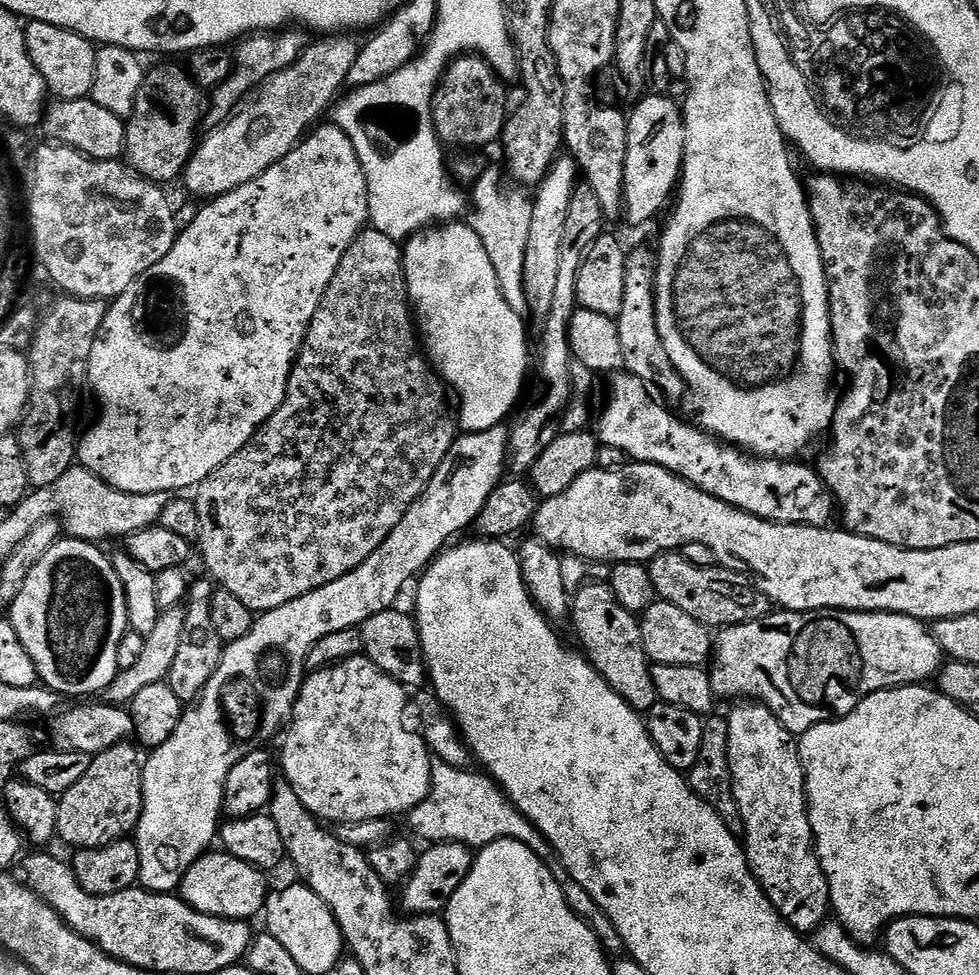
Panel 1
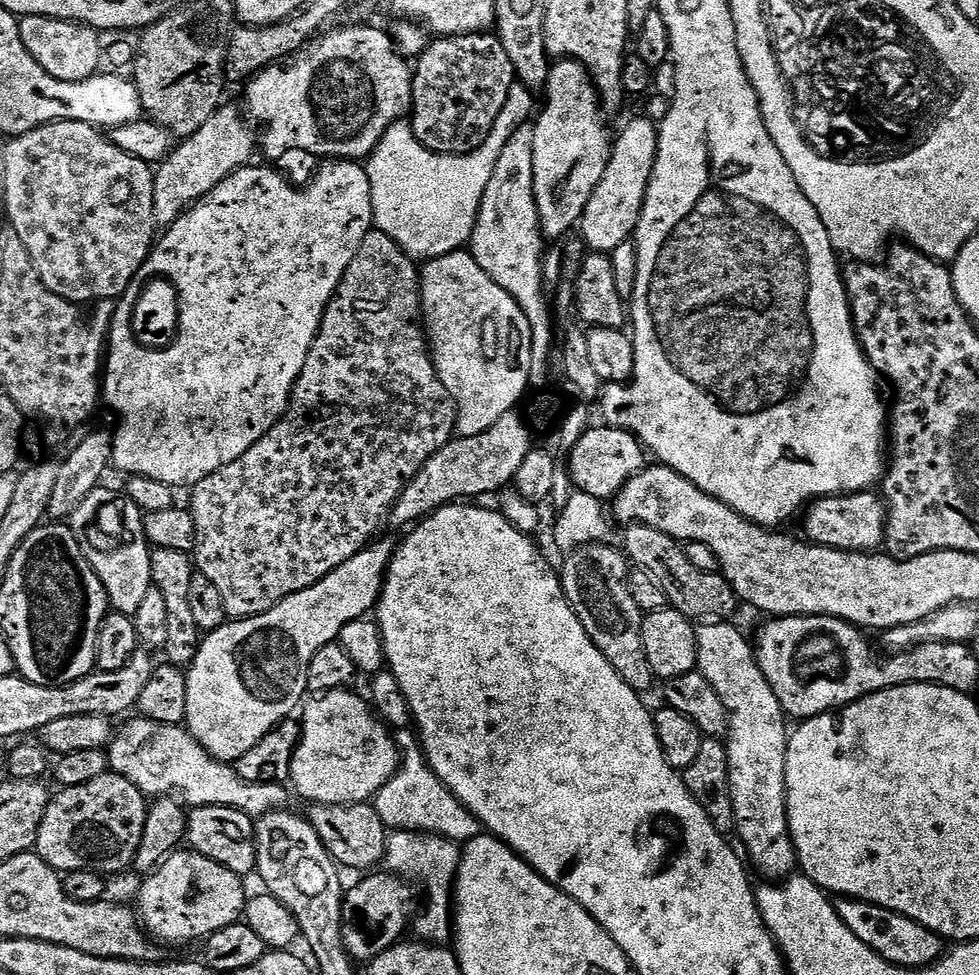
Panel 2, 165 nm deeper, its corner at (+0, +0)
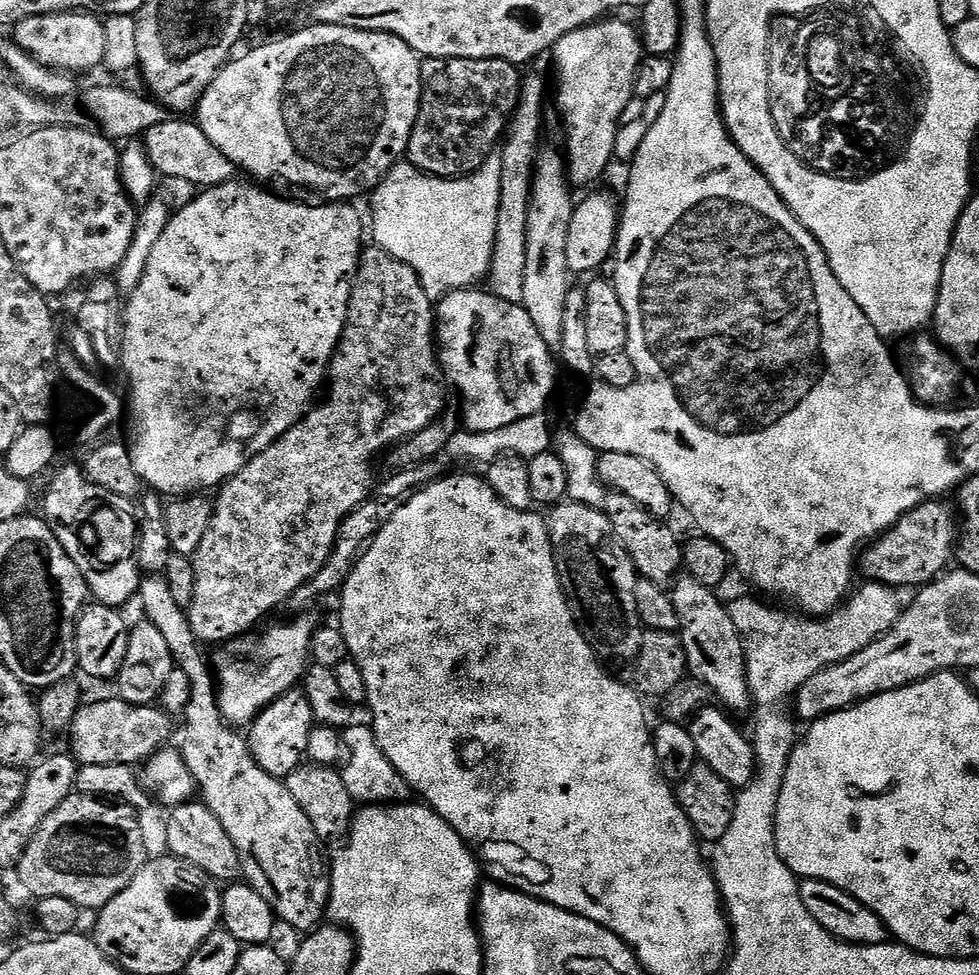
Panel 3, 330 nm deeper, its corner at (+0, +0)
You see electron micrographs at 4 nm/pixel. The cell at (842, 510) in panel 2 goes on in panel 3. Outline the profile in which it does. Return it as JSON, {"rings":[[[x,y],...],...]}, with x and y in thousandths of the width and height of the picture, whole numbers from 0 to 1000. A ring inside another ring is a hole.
{"rings":[[[949,511],[934,522],[930,522],[911,542],[905,546],[900,546],[894,554],[890,555],[882,563],[880,569],[876,574],[876,583],[880,588],[882,594],[893,599],[907,599],[916,605],[923,603],[939,604],[941,601],[950,598],[956,594],[973,577],[974,563],[979,558],[979,533],[972,530],[972,525],[966,518],[960,517],[959,512]]]}

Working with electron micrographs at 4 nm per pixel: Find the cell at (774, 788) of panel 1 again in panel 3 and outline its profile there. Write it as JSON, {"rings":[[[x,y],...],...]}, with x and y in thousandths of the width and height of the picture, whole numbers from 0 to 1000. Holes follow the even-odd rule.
{"rings":[[[702,589],[696,590],[685,600],[684,610],[693,626],[693,651],[699,659],[703,689],[711,692],[716,697],[714,701],[720,707],[723,705],[736,718],[732,719],[741,727],[765,725],[766,711],[762,695],[760,659],[750,642],[750,634],[746,634],[743,618],[739,614],[735,616],[728,604],[717,601],[717,597]]]}

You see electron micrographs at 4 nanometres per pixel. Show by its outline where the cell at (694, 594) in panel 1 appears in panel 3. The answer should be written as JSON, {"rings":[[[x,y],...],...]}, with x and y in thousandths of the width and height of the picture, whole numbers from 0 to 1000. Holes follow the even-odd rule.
{"rings":[[[622,504],[615,523],[627,539],[627,548],[633,553],[634,560],[644,568],[651,588],[659,595],[667,595],[669,599],[685,600],[699,577],[696,551],[691,551],[681,542],[683,538],[679,534],[652,519],[652,515],[648,515],[648,511],[644,511],[638,505]]]}

